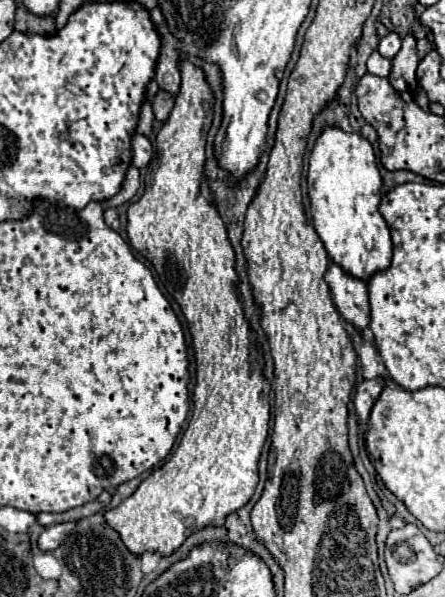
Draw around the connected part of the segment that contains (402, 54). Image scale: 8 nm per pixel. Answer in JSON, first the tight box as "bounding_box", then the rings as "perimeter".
{"bounding_box":[389,32,419,92],"perimeter":[[[407,32],[401,42],[403,42],[403,46],[397,52],[397,56],[393,58],[393,68],[391,68],[389,80],[395,90],[399,90],[399,92],[409,90],[411,92],[417,88],[417,78],[415,78],[415,70],[419,64],[417,38],[413,36],[413,32]]]}

